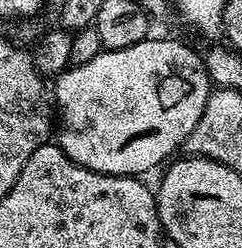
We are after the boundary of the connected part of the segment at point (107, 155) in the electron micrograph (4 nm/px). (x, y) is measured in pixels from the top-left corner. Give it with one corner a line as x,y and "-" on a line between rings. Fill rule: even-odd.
157,36
148,37
140,44
132,44
132,48
103,50
102,53
92,56
92,60
79,66
71,65
63,70
61,74
57,75
55,82
58,83
52,86
52,94
56,99
57,113
58,110
62,113
62,139
60,139
62,151
73,162
89,170
95,170
101,174
125,174
127,176
146,176
146,173
153,166
158,166
163,161
162,166
171,157
169,154
177,146
179,149
185,143
187,136
192,132
192,128
196,128
196,124
204,112
204,104
208,104
208,96
212,89
212,83
206,71
206,63
201,53
197,54
192,47
185,46
182,42
173,42
170,38
157,38

